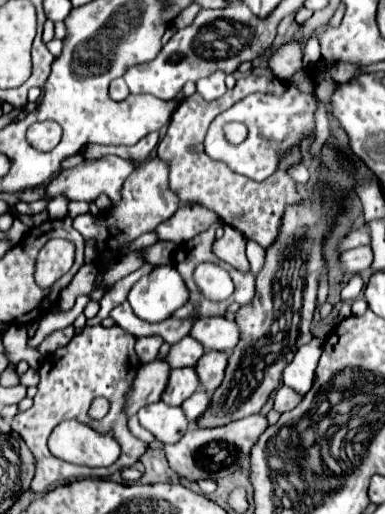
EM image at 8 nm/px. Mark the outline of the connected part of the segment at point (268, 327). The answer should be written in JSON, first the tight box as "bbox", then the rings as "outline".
{"bbox":[198,137,356,427],"outline":[[[332,137],[322,147],[320,171],[324,179],[316,185],[318,195],[300,207],[288,207],[284,211],[284,223],[280,223],[280,237],[266,251],[266,263],[256,277],[256,295],[248,307],[236,311],[236,325],[240,329],[240,341],[228,357],[224,381],[212,393],[212,405],[204,413],[198,427],[220,427],[230,421],[260,413],[272,391],[282,383],[282,371],[292,361],[294,353],[312,339],[310,325],[316,309],[316,293],[320,275],[324,275],[324,251],[322,241],[332,231],[336,217],[344,211],[342,191],[356,193],[348,171],[336,163],[340,151],[334,149]]]}

